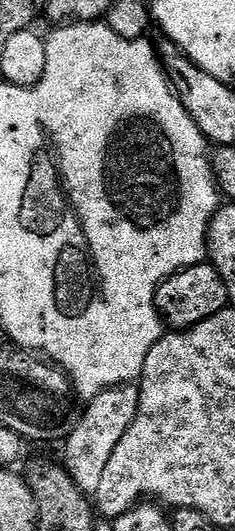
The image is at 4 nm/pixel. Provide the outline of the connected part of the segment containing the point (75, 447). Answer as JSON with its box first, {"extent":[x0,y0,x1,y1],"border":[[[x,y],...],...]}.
{"extent":[63,383,140,497],"border":[[[131,383],[122,384],[119,388],[111,388],[92,397],[86,403],[87,408],[82,409],[75,430],[64,441],[63,465],[74,480],[75,486],[86,496],[96,497],[107,462],[111,462],[111,456],[122,441],[123,434],[127,434],[131,422],[135,422],[135,414],[139,410],[140,393],[140,387],[136,383]]]}

